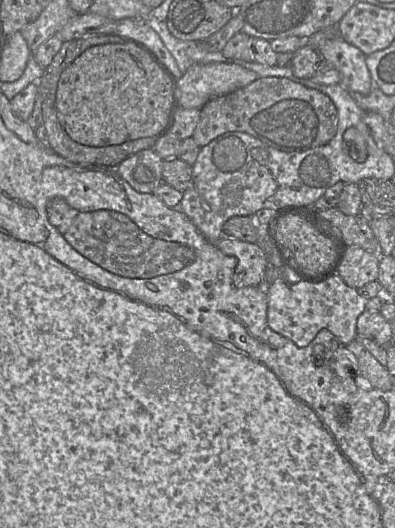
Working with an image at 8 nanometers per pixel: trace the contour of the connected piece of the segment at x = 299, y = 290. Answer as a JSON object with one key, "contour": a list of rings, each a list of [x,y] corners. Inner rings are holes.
{"contour":[[[338,274],[314,284],[302,280],[287,283],[277,279],[268,292],[268,325],[298,347],[307,347],[321,330],[330,331],[343,345],[348,345],[358,334],[357,319],[365,311],[367,303],[357,290],[348,286]]]}

